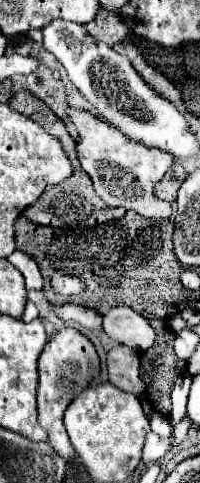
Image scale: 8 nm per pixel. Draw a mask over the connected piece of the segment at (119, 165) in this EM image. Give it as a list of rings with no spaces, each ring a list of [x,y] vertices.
[[[67,106],[65,114],[69,116],[69,120],[75,124],[79,132],[77,160],[81,168],[89,174],[97,196],[107,206],[115,206],[115,208],[123,206],[127,210],[135,210],[145,218],[157,218],[157,220],[165,220],[171,216],[171,204],[155,198],[153,186],[165,176],[165,172],[173,164],[173,156],[129,142],[123,134],[117,134],[113,126],[97,118],[93,112]]]

